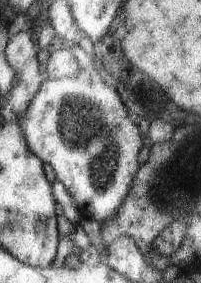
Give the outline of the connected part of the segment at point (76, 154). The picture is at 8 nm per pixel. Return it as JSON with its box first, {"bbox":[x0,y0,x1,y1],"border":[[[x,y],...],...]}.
{"bbox":[18,45,144,224],"border":[[[69,45],[69,51],[78,59],[80,72],[70,78],[48,78],[18,119],[30,152],[52,168],[56,180],[63,184],[80,211],[87,211],[101,224],[118,214],[120,205],[130,193],[132,183],[142,167],[138,155],[144,147],[144,139],[140,127],[130,121],[129,109],[121,99],[116,84],[102,71],[102,63],[98,65],[98,59],[88,55],[78,45]]]}

